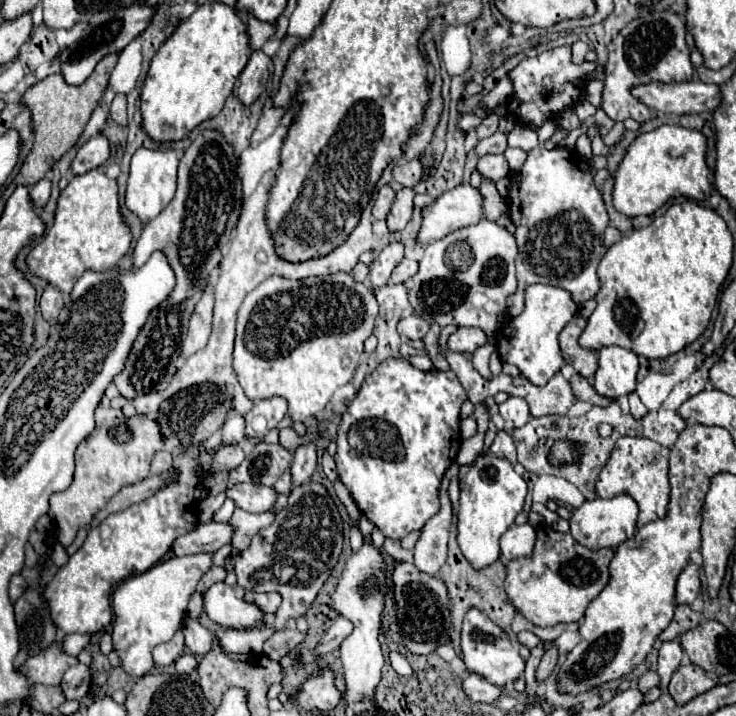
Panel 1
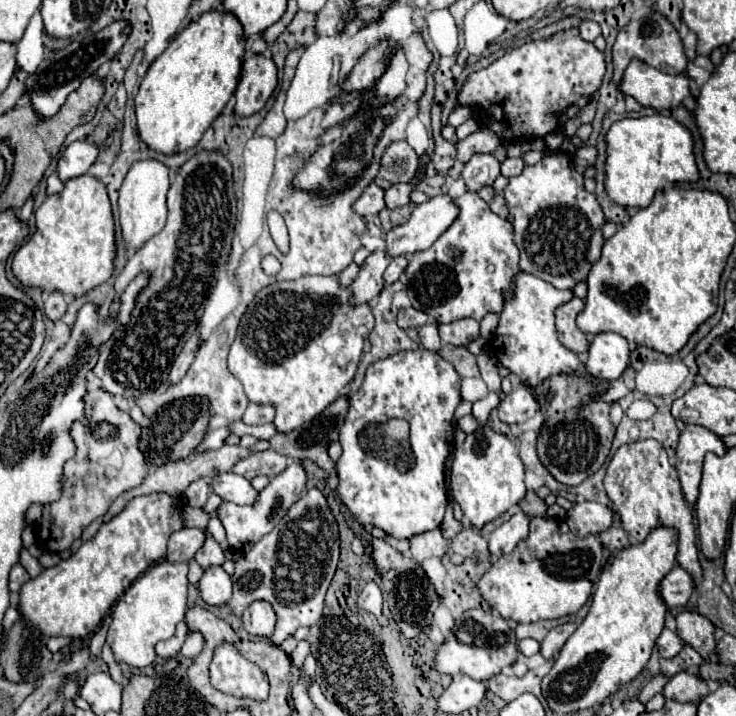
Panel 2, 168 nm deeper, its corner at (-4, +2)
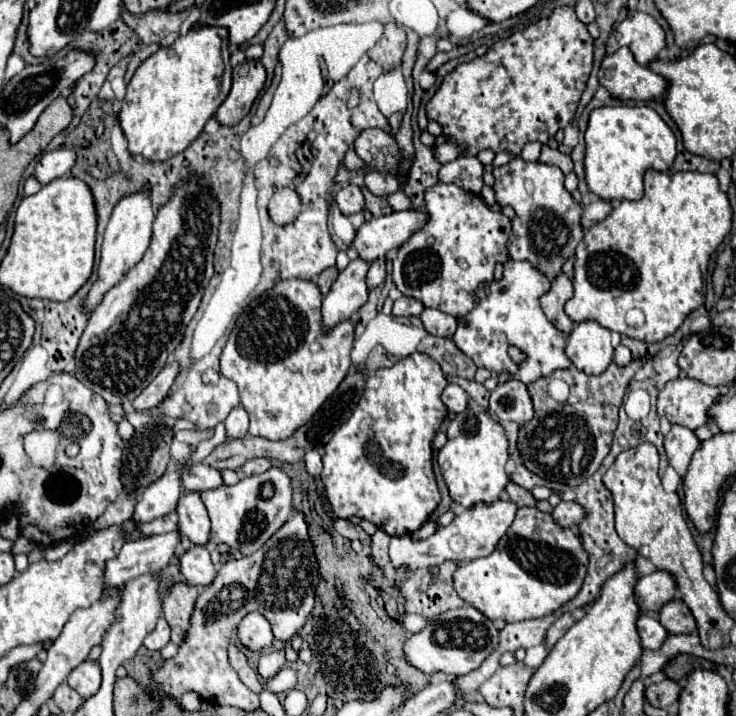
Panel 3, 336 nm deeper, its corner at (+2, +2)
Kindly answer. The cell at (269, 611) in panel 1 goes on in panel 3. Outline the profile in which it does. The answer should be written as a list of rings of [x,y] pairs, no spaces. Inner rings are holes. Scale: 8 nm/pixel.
[[[249,612],[241,620],[241,624],[237,628],[237,636],[239,636],[241,644],[253,652],[269,648],[273,644],[271,626],[267,624],[267,620],[263,616],[259,616],[259,612]]]

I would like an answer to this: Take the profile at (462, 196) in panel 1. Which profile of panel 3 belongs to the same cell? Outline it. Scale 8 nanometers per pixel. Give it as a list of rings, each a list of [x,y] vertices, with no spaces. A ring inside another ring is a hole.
[[[423,210],[391,212],[387,216],[373,216],[369,222],[357,228],[351,246],[357,250],[359,258],[365,262],[385,256],[389,250],[397,250],[415,228],[423,226]]]

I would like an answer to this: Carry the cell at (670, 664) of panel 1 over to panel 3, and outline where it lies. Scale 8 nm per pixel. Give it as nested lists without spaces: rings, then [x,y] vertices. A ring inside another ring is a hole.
[[[641,614],[637,618],[637,632],[641,638],[641,646],[649,650],[659,648],[659,644],[663,644],[663,640],[667,638],[667,630],[661,626],[661,622],[647,614]]]

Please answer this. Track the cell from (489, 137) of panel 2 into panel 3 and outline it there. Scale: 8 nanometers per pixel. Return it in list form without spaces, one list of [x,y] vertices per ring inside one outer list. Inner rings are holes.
[[[441,144],[441,146],[435,146],[433,148],[433,154],[435,154],[435,160],[441,162],[441,164],[447,164],[451,160],[455,160],[457,156],[461,156],[459,148],[455,148],[455,144]]]

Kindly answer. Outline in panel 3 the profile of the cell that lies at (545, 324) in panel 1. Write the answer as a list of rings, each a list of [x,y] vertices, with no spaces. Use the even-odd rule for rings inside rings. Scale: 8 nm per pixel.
[[[507,260],[503,278],[493,280],[489,284],[489,294],[485,286],[477,288],[479,302],[475,308],[465,314],[457,316],[457,332],[453,334],[455,346],[469,356],[477,366],[487,368],[495,374],[509,372],[511,378],[521,380],[525,384],[531,384],[539,378],[549,376],[553,370],[569,368],[571,360],[563,352],[563,344],[567,342],[567,336],[557,330],[543,314],[539,306],[539,296],[547,292],[549,278],[541,274],[529,260]],[[509,344],[515,344],[527,354],[527,360],[523,364],[513,364],[513,360],[507,354]]]

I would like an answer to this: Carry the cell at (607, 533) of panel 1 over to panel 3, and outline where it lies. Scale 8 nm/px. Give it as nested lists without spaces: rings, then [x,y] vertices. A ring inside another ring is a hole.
[[[559,502],[555,508],[553,508],[553,520],[563,526],[563,528],[571,528],[575,526],[581,518],[583,518],[583,508],[577,504],[577,502]]]

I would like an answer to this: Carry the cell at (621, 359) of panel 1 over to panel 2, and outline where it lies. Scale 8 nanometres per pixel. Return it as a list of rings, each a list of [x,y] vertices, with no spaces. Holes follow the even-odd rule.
[[[613,332],[597,334],[589,346],[587,370],[597,380],[619,380],[629,368],[629,342]]]

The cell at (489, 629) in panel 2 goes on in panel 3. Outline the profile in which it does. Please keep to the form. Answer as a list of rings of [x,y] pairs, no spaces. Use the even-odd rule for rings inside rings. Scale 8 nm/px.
[[[465,604],[463,608],[447,610],[439,614],[435,620],[429,620],[421,632],[411,634],[405,640],[403,650],[405,660],[425,674],[445,672],[449,676],[461,676],[479,668],[479,664],[491,654],[497,642],[499,630],[493,626],[493,622],[485,618],[477,608]]]

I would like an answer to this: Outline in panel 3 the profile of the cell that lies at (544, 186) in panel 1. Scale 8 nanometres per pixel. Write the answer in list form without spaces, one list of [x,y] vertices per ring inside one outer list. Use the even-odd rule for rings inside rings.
[[[515,156],[505,166],[493,170],[495,176],[495,198],[503,206],[515,210],[511,236],[507,242],[509,256],[513,260],[531,260],[549,280],[553,280],[563,262],[573,256],[579,240],[583,238],[581,214],[583,208],[573,202],[571,194],[563,188],[563,172],[557,166],[543,162],[527,162],[521,156]]]

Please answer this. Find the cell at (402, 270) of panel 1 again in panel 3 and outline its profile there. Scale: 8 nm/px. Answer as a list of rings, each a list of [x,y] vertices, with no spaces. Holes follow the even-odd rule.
[[[379,258],[379,260],[373,260],[371,266],[369,266],[369,272],[367,272],[367,288],[377,288],[385,282],[385,260]]]

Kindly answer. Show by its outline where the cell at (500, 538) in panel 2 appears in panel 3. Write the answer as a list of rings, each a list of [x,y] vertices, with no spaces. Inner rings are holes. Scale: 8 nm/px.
[[[495,500],[493,504],[475,504],[471,508],[465,508],[461,514],[455,514],[449,526],[439,528],[433,536],[427,540],[411,540],[409,536],[393,536],[389,544],[389,558],[395,568],[409,566],[411,570],[417,570],[421,566],[435,566],[443,564],[445,560],[453,562],[467,562],[481,556],[489,556],[495,550],[495,544],[499,538],[507,532],[507,528],[515,520],[517,506],[511,500]]]

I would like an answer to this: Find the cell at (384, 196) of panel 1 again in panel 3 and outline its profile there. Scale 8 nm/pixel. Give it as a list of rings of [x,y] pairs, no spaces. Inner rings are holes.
[[[355,184],[343,186],[343,188],[337,192],[337,196],[335,196],[333,202],[335,202],[335,206],[337,206],[345,216],[355,214],[355,212],[361,212],[361,210],[365,208],[363,194],[361,194],[359,186],[355,186]]]

